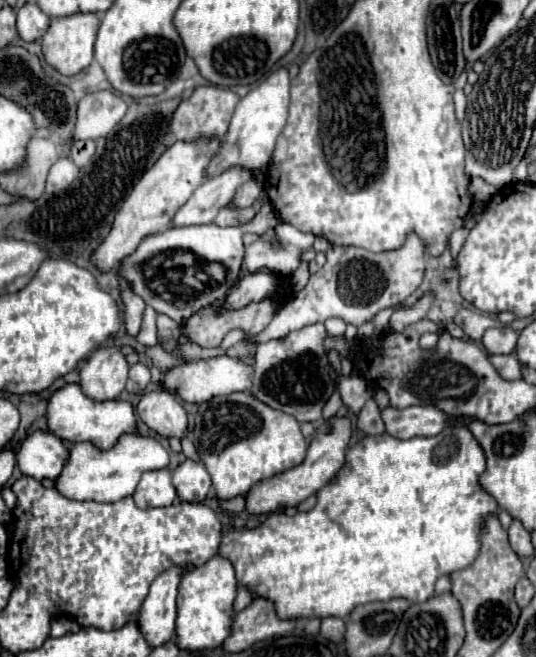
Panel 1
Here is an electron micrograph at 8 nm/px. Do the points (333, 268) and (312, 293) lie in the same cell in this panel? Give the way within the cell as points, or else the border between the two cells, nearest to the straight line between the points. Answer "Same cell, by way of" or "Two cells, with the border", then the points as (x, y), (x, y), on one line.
Same cell, by way of (329, 292), (320, 305), (312, 295)

